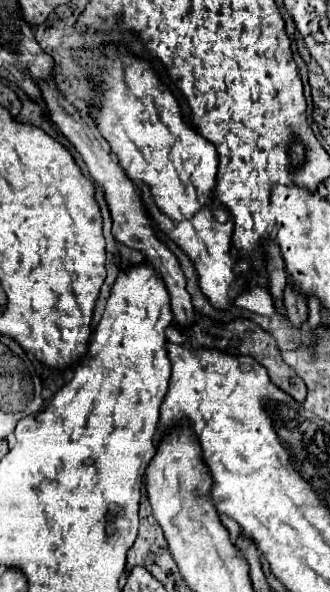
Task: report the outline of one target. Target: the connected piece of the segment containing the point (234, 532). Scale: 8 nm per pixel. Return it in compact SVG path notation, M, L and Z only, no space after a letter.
M220 514L220 519L225 528L227 528L231 540L234 542L241 534L241 528L239 524L224 514Z

